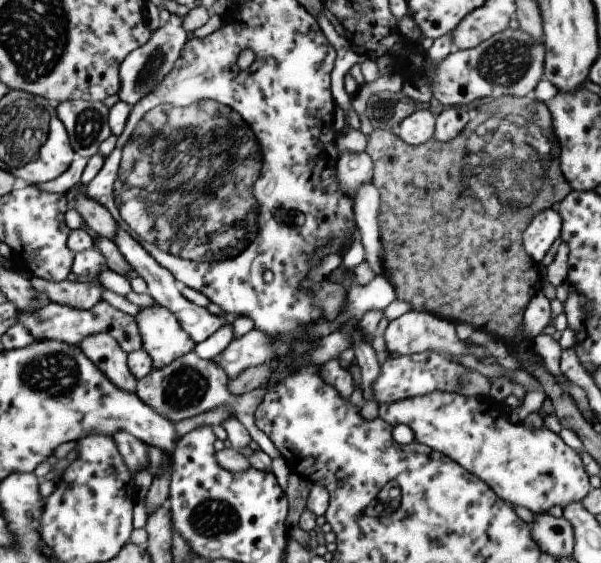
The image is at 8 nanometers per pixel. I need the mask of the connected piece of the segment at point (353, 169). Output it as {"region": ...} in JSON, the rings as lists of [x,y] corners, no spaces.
{"region":[[[360,152],[360,154],[341,155],[339,165],[335,168],[334,178],[336,178],[336,182],[338,182],[340,192],[342,192],[344,196],[348,196],[348,198],[350,198],[350,202],[352,202],[352,196],[354,196],[356,188],[358,188],[358,186],[362,186],[364,182],[371,182],[372,180],[372,162],[370,157],[366,152]]]}

